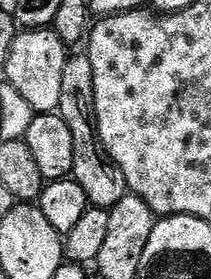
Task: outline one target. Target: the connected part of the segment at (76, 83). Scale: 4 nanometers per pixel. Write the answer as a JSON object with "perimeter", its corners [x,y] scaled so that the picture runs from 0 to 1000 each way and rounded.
{"perimeter":[[[360,204],[299,237],[289,269],[289,348],[275,416],[332,455],[351,498],[351,570],[332,595],[336,631],[355,649],[393,649],[389,677],[417,703],[422,724],[450,746],[526,753],[559,717],[550,663],[521,627],[540,620],[536,595],[483,559],[464,530],[464,495],[445,459],[441,423],[427,416],[427,366],[436,358],[436,262],[422,226],[393,204]]]}

